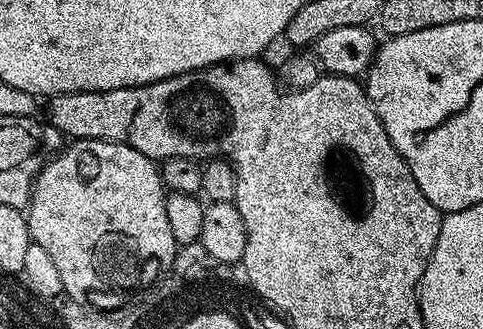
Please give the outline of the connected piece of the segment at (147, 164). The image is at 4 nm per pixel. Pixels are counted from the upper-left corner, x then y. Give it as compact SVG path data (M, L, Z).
M76 139L68 142L54 157L48 159L47 164L41 169L41 173L35 179L35 185L31 189L31 201L25 208L27 228L31 234L31 241L46 249L49 257L55 262L61 276L63 295L79 303L108 311L111 308L119 308L128 302L136 293L150 287L158 277L169 272L175 259L177 244L173 233L169 230L169 220L165 214L165 201L168 192L163 185L163 178L159 175L159 167L156 160L145 157L145 153L137 153L127 143L117 141L105 141L104 139Z

